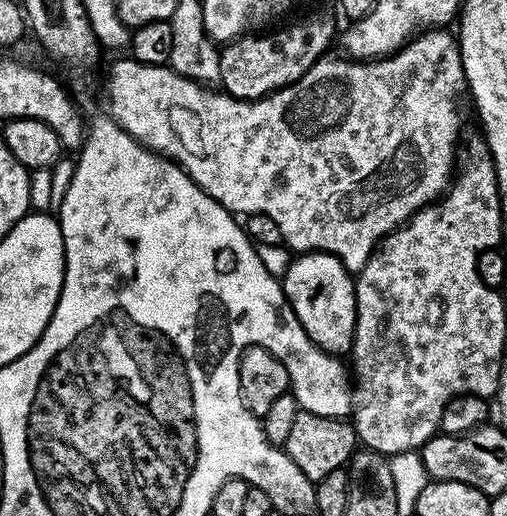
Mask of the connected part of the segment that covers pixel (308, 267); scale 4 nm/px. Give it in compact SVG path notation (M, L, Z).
M304 252L293 257L282 285L306 336L327 354L347 355L356 331L356 284L349 270L333 254Z

